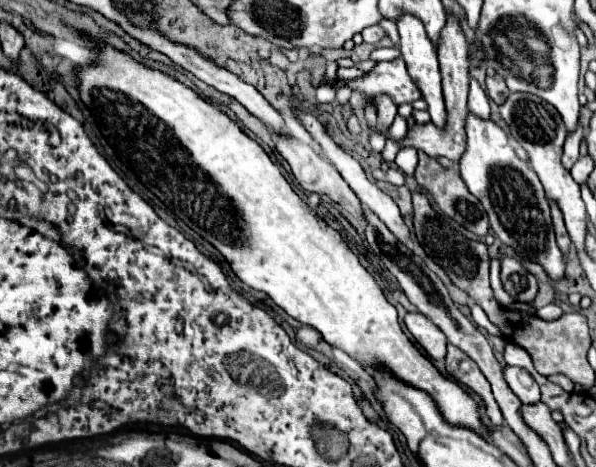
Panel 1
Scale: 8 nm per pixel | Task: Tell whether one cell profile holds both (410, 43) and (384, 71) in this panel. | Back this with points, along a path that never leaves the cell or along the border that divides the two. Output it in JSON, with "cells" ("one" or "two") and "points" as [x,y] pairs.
{"cells":"two","points":[[400,57],[403,57],[409,76],[411,77],[411,80],[419,87],[419,90],[422,94],[422,98]]}

